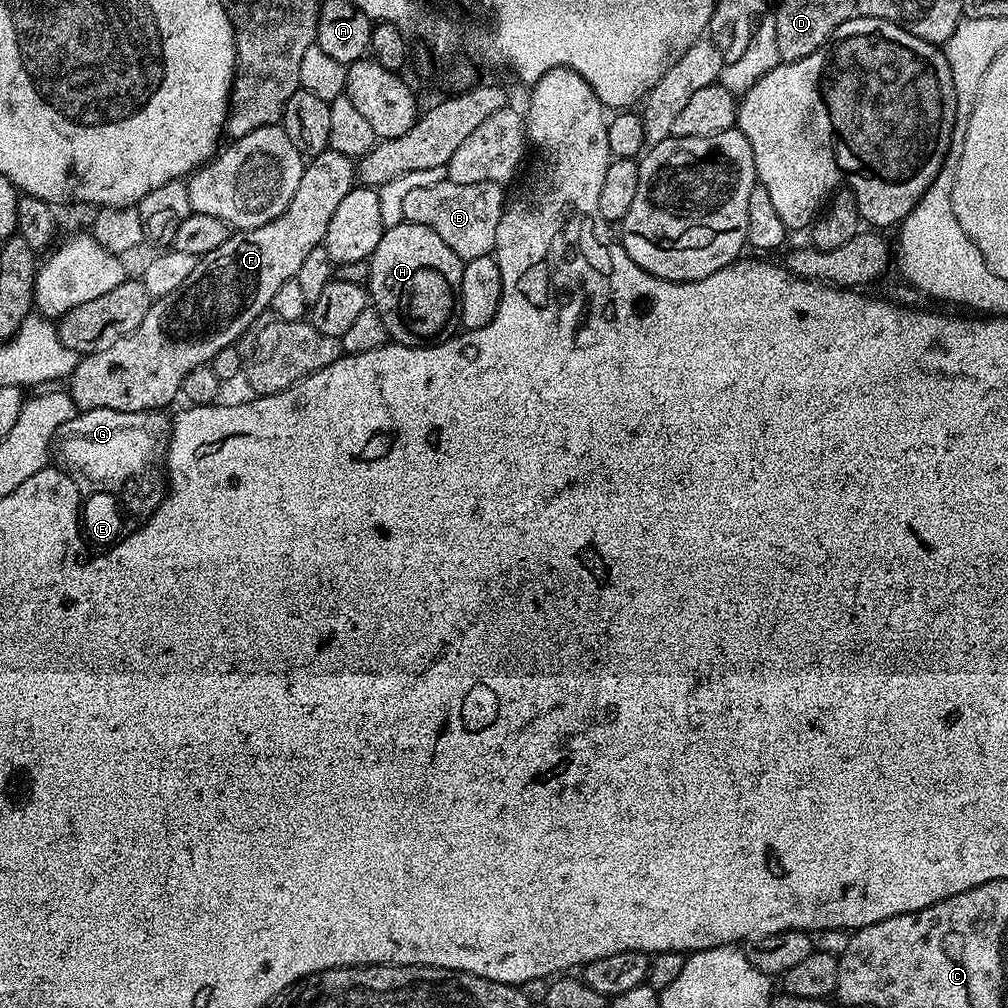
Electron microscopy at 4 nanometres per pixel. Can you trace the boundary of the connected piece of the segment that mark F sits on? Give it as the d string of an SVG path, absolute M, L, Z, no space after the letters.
M329 148L322 154L311 157L304 165L302 182L290 198L290 206L278 214L266 226L237 231L210 254L199 257L186 282L170 294L153 299L142 326L126 338L114 342L114 346L101 352L89 352L77 359L76 369L66 381L66 391L80 410L122 410L123 412L154 412L167 409L175 396L181 395L180 387L190 370L211 365L220 350L235 345L240 335L251 329L271 309L274 294L278 294L282 282L295 280L298 269L310 254L321 247L326 238L326 226L334 218L334 210L357 183L357 161L346 154L338 154Z

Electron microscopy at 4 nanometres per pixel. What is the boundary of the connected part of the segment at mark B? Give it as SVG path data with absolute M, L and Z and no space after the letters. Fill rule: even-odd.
M442 179L430 186L418 186L402 198L402 214L409 224L426 226L458 254L465 262L474 258L493 255L498 234L498 222L504 213L505 189L494 182L474 182L459 184L450 179Z

